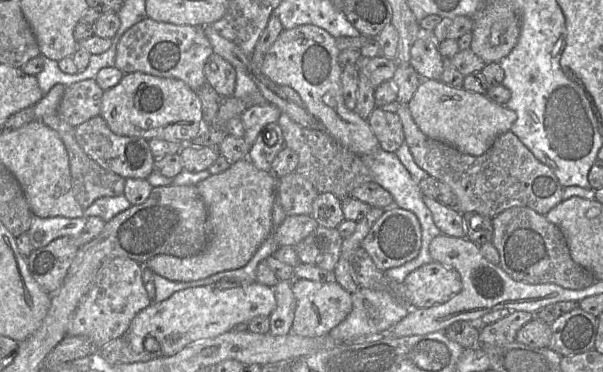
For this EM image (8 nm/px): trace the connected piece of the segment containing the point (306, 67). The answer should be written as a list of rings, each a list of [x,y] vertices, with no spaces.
[[[301,25],[283,30],[267,51],[260,68],[261,75],[275,86],[289,86],[301,97],[304,108],[339,144],[359,155],[380,148],[367,120],[346,107],[342,94],[342,67],[336,38],[315,25]]]

